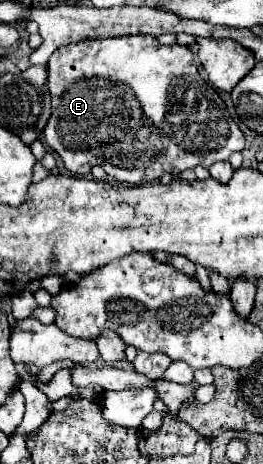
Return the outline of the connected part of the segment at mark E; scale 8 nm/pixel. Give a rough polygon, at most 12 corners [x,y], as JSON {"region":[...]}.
{"region":[[83,39],[45,145],[119,183],[245,147],[187,45]]}

